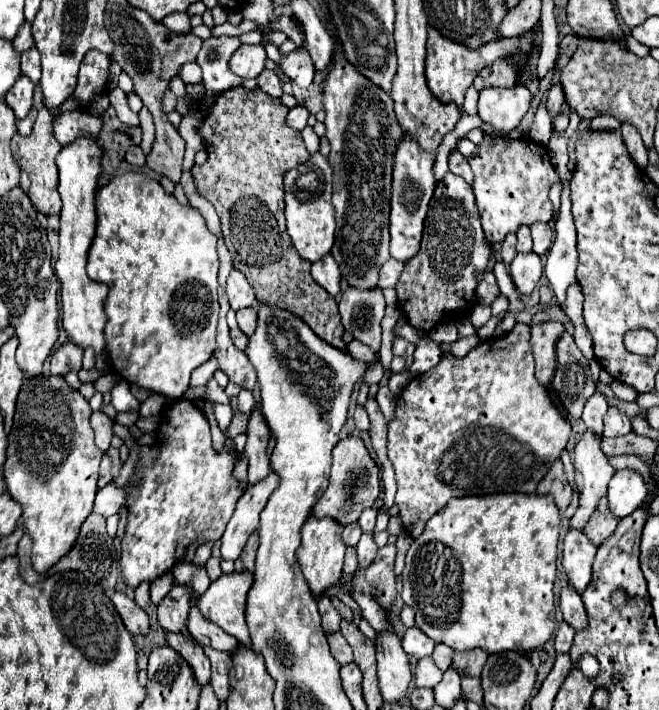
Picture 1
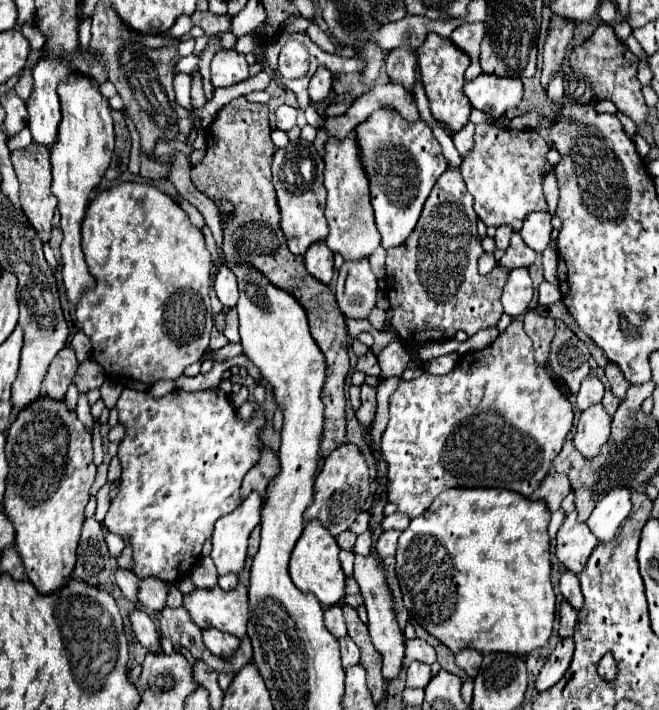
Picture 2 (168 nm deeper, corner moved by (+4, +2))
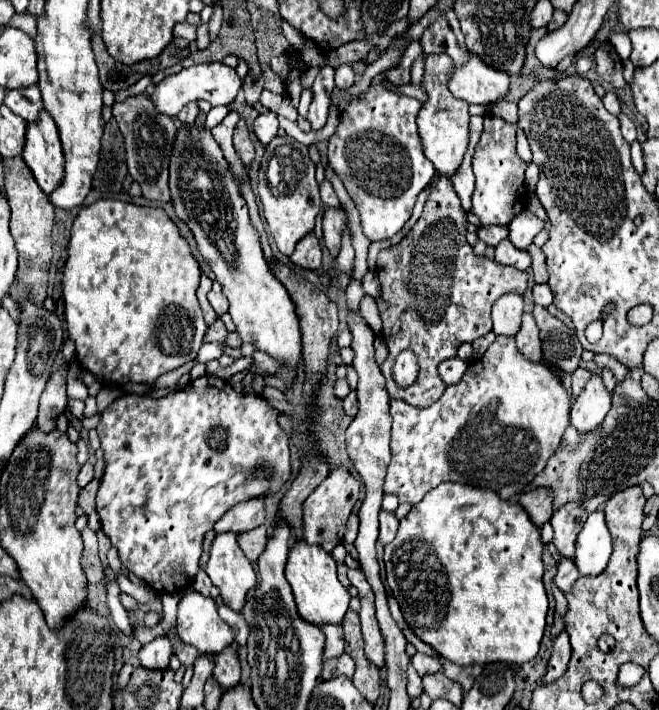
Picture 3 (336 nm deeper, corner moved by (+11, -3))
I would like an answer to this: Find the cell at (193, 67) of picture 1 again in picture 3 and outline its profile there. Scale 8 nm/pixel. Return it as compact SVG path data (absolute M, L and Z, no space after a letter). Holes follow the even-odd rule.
M207 62L207 64L183 68L179 74L165 76L155 86L155 92L151 94L151 102L155 104L155 110L159 114L167 114L175 118L181 112L181 108L193 100L207 100L211 106L229 106L237 98L239 88L241 88L241 80L233 68L225 66L223 62Z

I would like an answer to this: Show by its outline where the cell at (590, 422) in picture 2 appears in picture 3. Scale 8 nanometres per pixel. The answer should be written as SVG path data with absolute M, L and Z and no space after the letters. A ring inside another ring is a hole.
M593 374L571 406L571 426L581 432L591 432L603 422L609 408L611 392L605 388L601 374Z

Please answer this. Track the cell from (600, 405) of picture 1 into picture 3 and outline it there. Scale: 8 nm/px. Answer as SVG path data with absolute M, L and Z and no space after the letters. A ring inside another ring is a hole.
M577 368L577 370L573 372L573 386L571 386L573 398L577 398L577 394L585 388L585 382L587 382L589 376L591 376L591 372L589 372L587 368Z

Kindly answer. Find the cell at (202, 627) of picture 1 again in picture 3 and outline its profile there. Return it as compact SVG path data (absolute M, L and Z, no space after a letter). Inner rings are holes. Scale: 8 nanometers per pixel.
M227 646L221 654L217 654L217 666L213 670L213 678L225 688L233 688L237 686L237 682L241 680L241 664L237 660L237 654L231 646Z

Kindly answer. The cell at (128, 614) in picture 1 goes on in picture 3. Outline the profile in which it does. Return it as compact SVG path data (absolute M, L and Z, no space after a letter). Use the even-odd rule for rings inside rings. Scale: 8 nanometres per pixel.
M159 636L151 644L147 644L147 646L143 646L139 650L139 660L141 660L143 668L149 668L149 670L167 670L171 654L173 654L173 648L171 648L169 638Z

